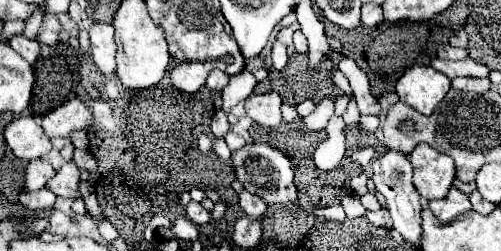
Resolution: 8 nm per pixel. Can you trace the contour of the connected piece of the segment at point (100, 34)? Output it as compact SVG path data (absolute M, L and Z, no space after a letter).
M94 23L90 27L90 49L92 49L92 59L96 63L96 67L100 69L100 73L110 75L116 71L116 61L114 61L114 53L116 53L116 43L114 43L114 29L112 25L104 25L104 23Z

